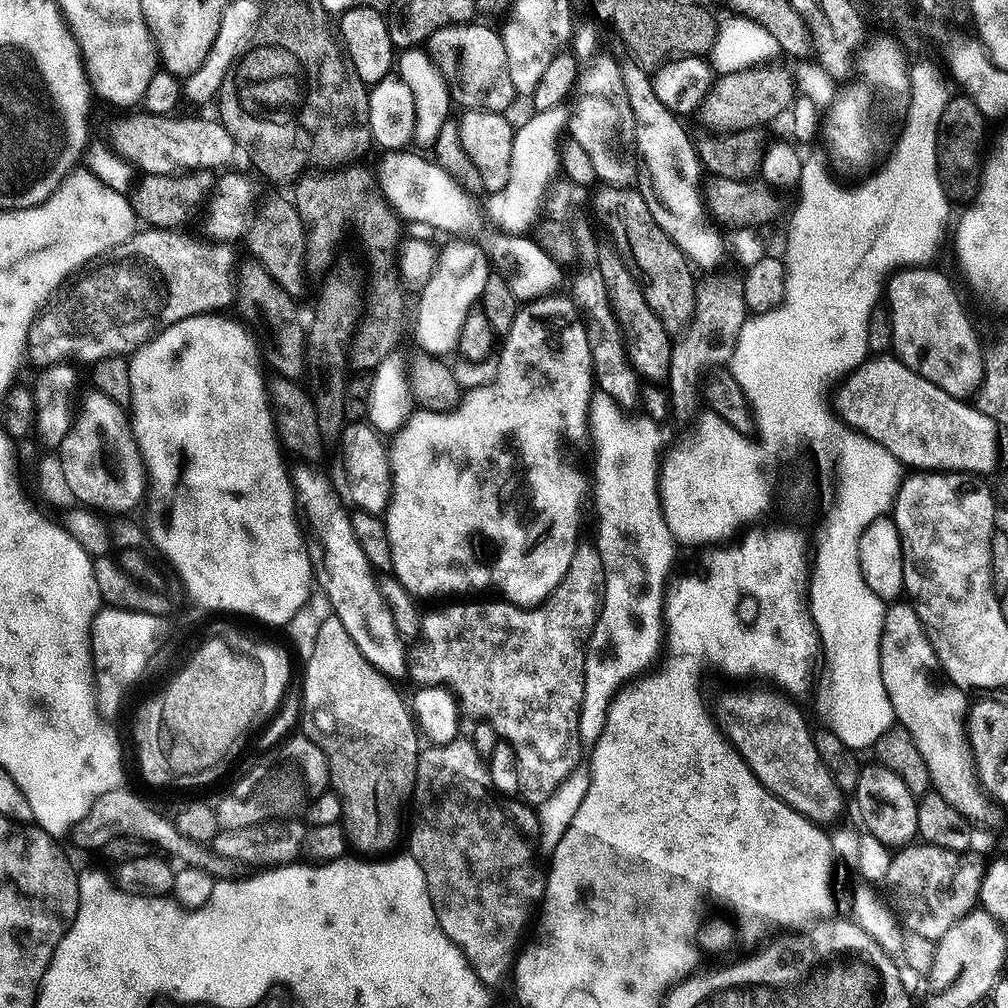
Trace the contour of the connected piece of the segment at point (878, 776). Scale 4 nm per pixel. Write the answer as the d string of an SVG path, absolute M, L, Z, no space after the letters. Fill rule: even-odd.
M879 762L865 763L858 774L858 786L854 793L856 812L864 823L863 831L872 835L889 850L899 850L917 839L918 812L916 810L917 797L886 766Z

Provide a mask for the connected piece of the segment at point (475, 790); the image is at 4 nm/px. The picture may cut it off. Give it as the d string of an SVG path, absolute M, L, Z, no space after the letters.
M457 738L444 745L436 745L429 743L427 746L421 747L420 757L418 758L418 766L416 767L416 787L414 789L414 804L416 800L416 821L412 824L412 833L407 833L406 844L408 840L407 851L418 862L418 866L422 866L422 874L426 878L426 886L428 893L432 899L434 906L434 914L438 926L445 932L457 946L464 951L464 957L468 963L472 965L474 974L479 978L485 986L493 986L504 975L511 973L514 968L514 957L517 955L518 949L521 947L522 939L520 935L524 932L524 927L529 927L530 921L533 919L534 913L537 911L538 905L544 899L544 882L545 877L536 869L536 864L532 861L532 848L534 852L534 841L540 834L540 822L537 813L523 799L509 798L501 796L497 792L494 782L490 782L490 774L488 773L487 763L480 757L478 750L474 750L471 739Z

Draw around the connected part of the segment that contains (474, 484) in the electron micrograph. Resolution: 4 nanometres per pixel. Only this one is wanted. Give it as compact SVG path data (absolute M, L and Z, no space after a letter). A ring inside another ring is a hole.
M560 295L541 296L539 300L529 300L523 306L517 307L514 326L510 326L508 335L503 337L499 345L500 361L495 361L494 375L487 384L469 387L463 393L461 407L451 408L448 412L413 411L391 437L388 461L392 467L392 497L388 499L388 507L382 519L390 538L391 575L395 576L413 598L448 596L451 592L480 592L483 588L492 587L501 592L497 593L507 603L519 604L522 608L534 608L543 604L544 599L558 587L570 566L570 558L574 558L576 545L581 539L580 502L584 498L584 476L574 465L564 461L560 439L568 428L568 416L583 417L587 413L594 391L594 373L581 315L567 295Z

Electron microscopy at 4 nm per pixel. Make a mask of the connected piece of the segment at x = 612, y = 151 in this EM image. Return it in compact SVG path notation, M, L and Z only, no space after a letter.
M597 54L579 69L575 89L570 96L566 132L571 140L582 146L582 150L586 150L590 163L594 166L597 181L628 186L633 183L636 168L638 172L638 157L634 110L630 110L626 86L622 86L620 66L619 59Z

